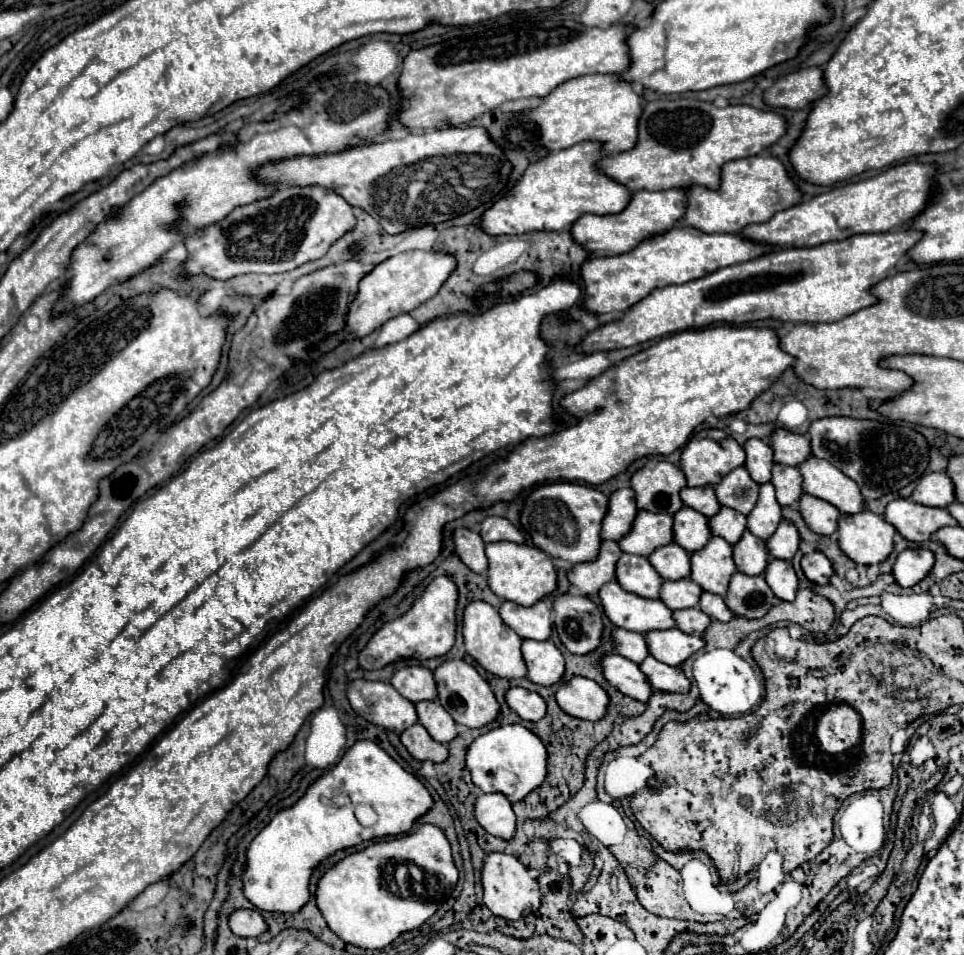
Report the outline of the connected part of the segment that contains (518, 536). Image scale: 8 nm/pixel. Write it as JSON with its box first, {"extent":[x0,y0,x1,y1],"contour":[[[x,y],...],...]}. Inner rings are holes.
{"extent":[482,516,524,544],"contour":[[[488,516],[484,522],[482,522],[482,540],[486,544],[490,542],[502,542],[502,540],[508,540],[508,542],[516,542],[516,544],[524,544],[524,536],[522,532],[506,518],[498,518],[498,516]]]}

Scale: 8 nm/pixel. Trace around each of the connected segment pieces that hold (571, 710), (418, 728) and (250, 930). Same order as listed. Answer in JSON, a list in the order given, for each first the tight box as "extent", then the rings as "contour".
[{"extent":[556,676,610,722],"contour":[[[576,676],[568,684],[564,684],[556,692],[556,700],[566,714],[590,722],[602,720],[610,704],[610,696],[606,694],[606,690],[598,682],[582,676]]]},{"extent":[400,724,450,762],"contour":[[[414,724],[414,726],[406,728],[400,734],[400,740],[416,760],[444,762],[450,756],[448,746],[444,746],[440,742],[434,742],[434,738],[430,738],[428,730],[422,724]]]},{"extent":[230,910,268,938],"contour":[[[236,910],[230,916],[230,930],[240,938],[256,938],[268,932],[268,924],[258,910]]]}]

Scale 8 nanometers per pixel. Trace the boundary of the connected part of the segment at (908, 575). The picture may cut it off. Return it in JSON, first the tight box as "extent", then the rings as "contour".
{"extent":[892,548,936,588],"contour":[[[908,548],[900,552],[892,576],[902,588],[912,588],[930,574],[934,562],[936,562],[934,552],[930,552],[928,548]]]}

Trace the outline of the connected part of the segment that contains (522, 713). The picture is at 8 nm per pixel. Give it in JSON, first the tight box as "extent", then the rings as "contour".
{"extent":[506,688,546,722],"contour":[[[510,688],[506,694],[506,702],[512,712],[516,712],[522,720],[538,722],[546,716],[546,702],[536,692],[524,688]]]}

